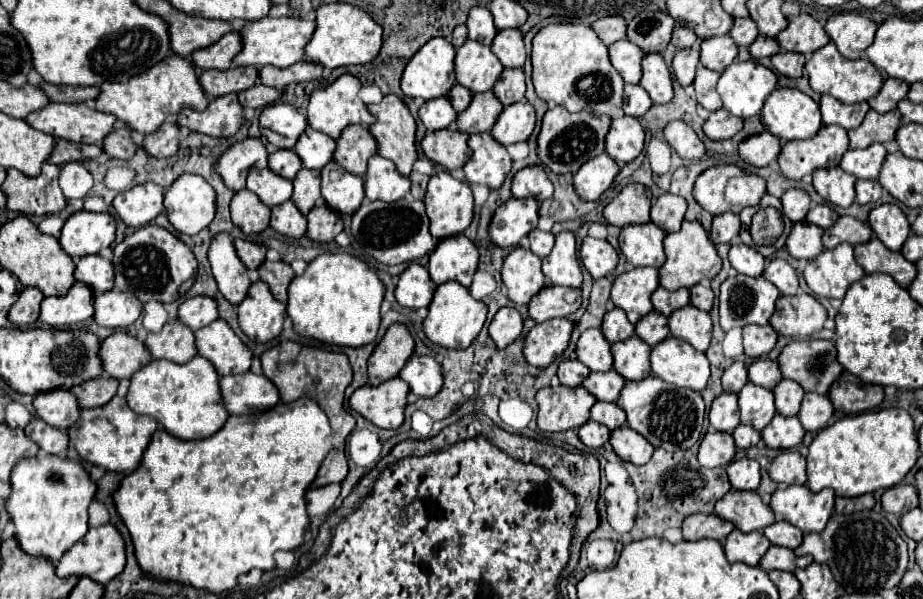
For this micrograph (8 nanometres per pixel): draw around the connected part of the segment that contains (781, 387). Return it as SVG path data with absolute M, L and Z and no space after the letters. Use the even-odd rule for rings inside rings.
M782 379L774 387L776 409L778 409L780 415L798 415L802 397L804 397L804 389L798 383L790 381L790 379Z

